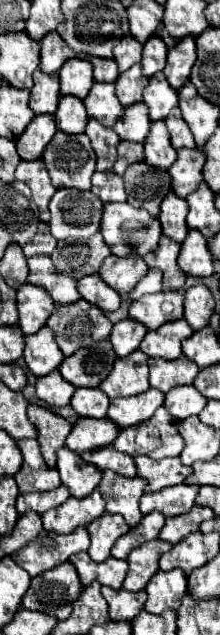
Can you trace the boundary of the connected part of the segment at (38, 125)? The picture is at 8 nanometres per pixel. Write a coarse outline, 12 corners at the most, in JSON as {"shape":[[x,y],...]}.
{"shape":[[36,115],[18,137],[24,161],[34,161],[56,133],[54,115]]}

